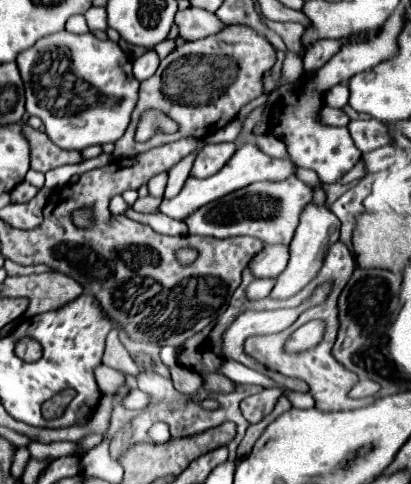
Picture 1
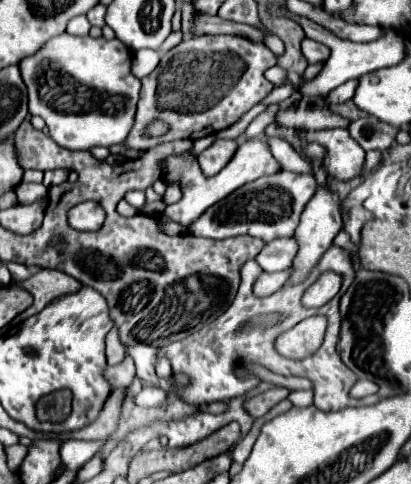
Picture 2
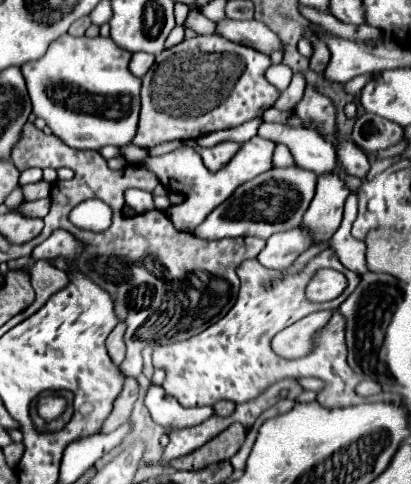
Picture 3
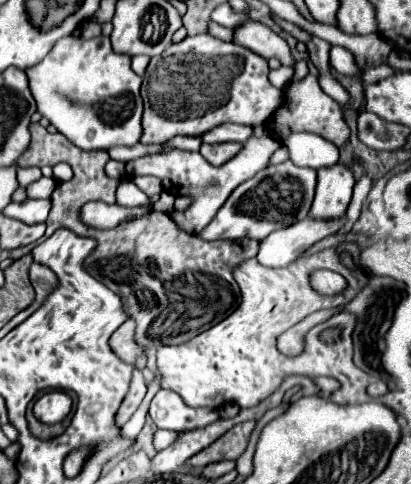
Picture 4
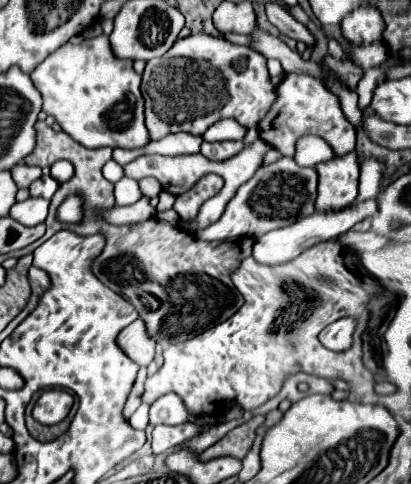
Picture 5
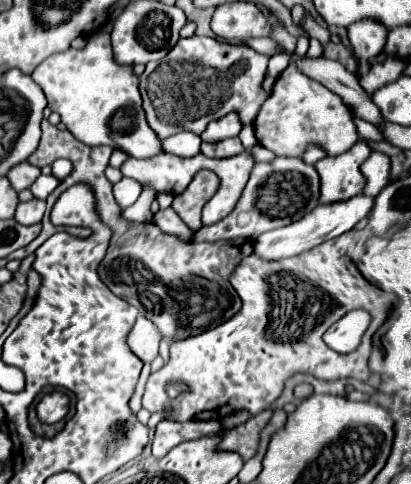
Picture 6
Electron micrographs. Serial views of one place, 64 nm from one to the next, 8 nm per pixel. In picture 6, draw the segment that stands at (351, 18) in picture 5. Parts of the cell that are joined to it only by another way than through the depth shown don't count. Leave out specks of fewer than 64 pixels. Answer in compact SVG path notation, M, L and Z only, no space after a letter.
M356 20L348 28L350 44L360 58L360 76L368 72L370 62L384 50L388 28L378 20Z

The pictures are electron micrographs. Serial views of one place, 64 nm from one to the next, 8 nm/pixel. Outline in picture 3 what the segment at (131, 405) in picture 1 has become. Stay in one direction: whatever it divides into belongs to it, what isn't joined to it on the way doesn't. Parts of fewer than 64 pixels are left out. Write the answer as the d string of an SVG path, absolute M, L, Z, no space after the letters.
M150 384L144 396L144 406L148 408L152 418L164 428L182 428L184 424L200 424L214 414L210 406L204 408L182 408L176 404L174 396L168 396L160 386Z

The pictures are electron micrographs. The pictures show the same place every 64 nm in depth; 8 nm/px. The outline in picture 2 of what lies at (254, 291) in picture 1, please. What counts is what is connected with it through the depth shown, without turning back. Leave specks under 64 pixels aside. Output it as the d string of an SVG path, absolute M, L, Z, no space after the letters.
M288 270L286 272L274 272L274 274L260 274L258 280L254 282L254 296L268 296L268 294L274 294L282 284L284 280L288 278Z

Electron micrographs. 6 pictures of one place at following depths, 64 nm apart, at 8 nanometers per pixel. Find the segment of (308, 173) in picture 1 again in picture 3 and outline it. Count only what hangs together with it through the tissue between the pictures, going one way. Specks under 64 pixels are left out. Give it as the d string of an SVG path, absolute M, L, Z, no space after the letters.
M276 144L276 150L274 150L274 166L296 166L288 146L284 144Z

